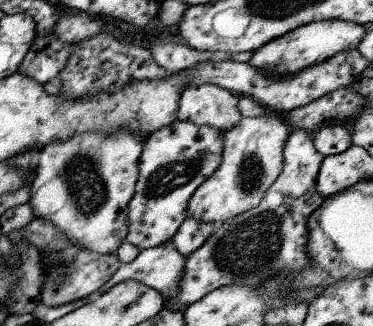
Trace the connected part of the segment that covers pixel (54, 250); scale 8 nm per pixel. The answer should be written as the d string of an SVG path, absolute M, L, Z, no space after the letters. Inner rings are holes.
M34 217L20 231L21 237L40 252L43 273L40 303L46 307L55 308L91 297L121 265L115 254L100 255L75 246L48 220Z

